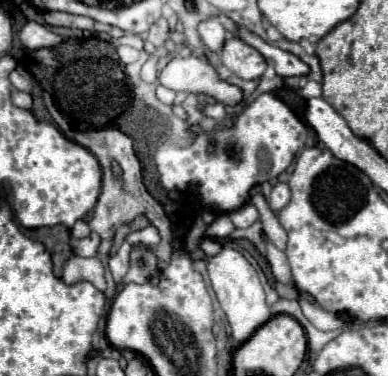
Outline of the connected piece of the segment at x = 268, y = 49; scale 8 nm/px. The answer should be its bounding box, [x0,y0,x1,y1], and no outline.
[240,28,310,78]

